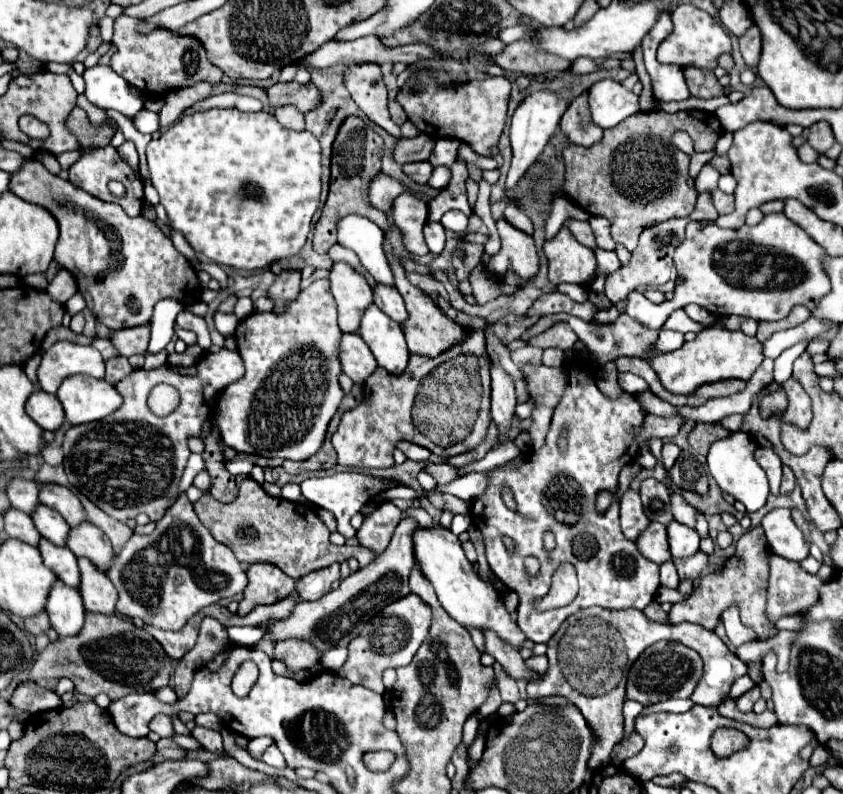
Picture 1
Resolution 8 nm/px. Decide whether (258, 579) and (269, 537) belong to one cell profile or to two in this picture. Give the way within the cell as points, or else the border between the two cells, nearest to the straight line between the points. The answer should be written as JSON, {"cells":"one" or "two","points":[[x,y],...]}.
{"cells":"two","points":[[246,568],[253,563],[270,563],[279,567],[285,575],[295,580]]}

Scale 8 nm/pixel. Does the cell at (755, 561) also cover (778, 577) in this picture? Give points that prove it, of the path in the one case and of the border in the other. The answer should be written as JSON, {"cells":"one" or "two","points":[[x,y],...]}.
{"cells":"two","points":[[770,552],[768,556],[769,578],[765,617],[772,624],[774,624]]}

